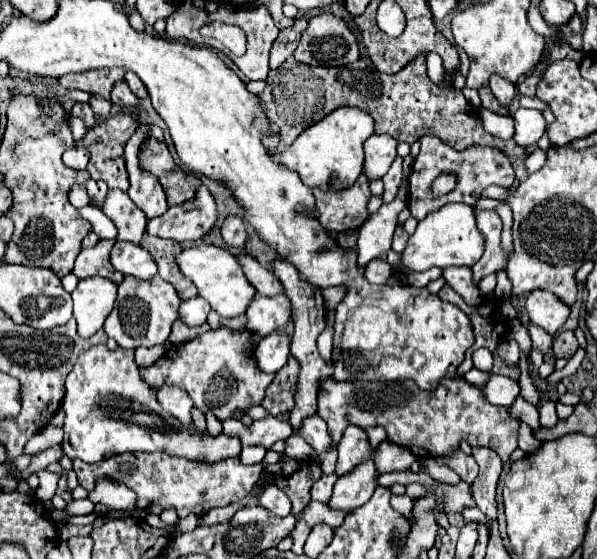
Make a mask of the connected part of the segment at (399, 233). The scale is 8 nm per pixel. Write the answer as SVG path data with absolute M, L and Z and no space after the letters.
M399 223L395 229L393 237L393 251L395 251L395 253L403 253L403 251L405 251L407 241L409 241L409 235L405 233L403 225Z

